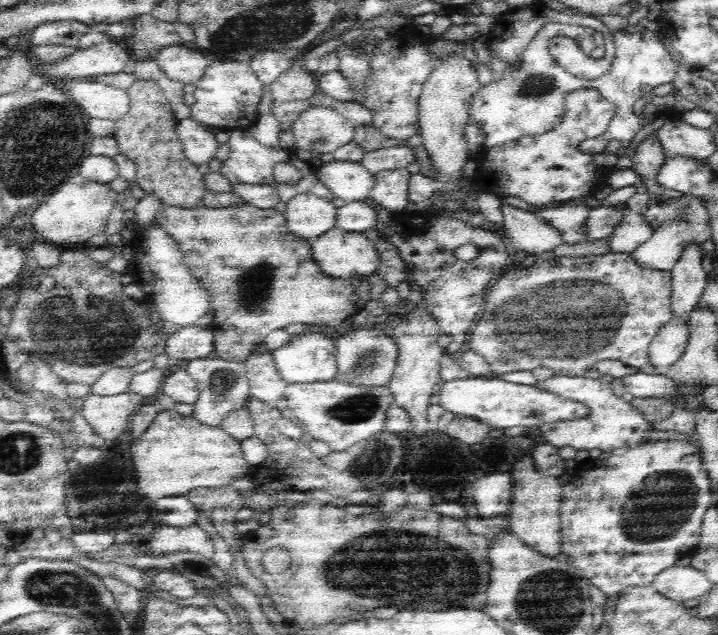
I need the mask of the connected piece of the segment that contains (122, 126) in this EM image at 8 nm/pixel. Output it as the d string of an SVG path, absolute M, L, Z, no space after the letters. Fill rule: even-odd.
M138 80L127 88L130 99L130 110L120 120L115 122L113 137L118 141L119 152L130 158L136 168L135 181L144 193L158 194L162 198L164 206L174 208L200 208L202 200L207 194L205 188L205 176L200 174L192 163L188 163L182 155L176 125L178 120L172 114L170 103L164 97L160 85L155 80Z

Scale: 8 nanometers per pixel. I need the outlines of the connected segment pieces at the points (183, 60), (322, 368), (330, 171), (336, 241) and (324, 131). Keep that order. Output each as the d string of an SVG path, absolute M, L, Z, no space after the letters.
M183 45L167 46L154 59L172 82L180 82L184 86L196 86L208 68L208 60L202 53Z
M302 334L292 336L282 347L269 352L274 359L280 376L290 383L312 383L328 382L336 379L338 374L338 363L336 362L335 338L326 334Z
M330 162L316 175L332 195L344 200L345 204L369 198L377 182L376 175L368 172L361 162Z
M335 227L313 242L312 256L314 256L318 268L329 277L347 279L357 274L358 276L375 277L380 255L372 239L363 233L345 232Z
M313 107L294 122L297 149L319 156L333 154L354 141L354 125L330 107Z

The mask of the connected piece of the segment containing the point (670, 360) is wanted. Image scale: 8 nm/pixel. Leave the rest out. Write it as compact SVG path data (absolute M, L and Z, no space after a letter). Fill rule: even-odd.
M671 318L660 328L649 346L648 364L656 368L657 374L663 375L682 356L687 336L687 322L679 318Z

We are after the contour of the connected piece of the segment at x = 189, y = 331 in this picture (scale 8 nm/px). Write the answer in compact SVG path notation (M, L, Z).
M187 326L174 333L161 349L174 366L180 360L203 359L213 356L214 333L210 326Z

